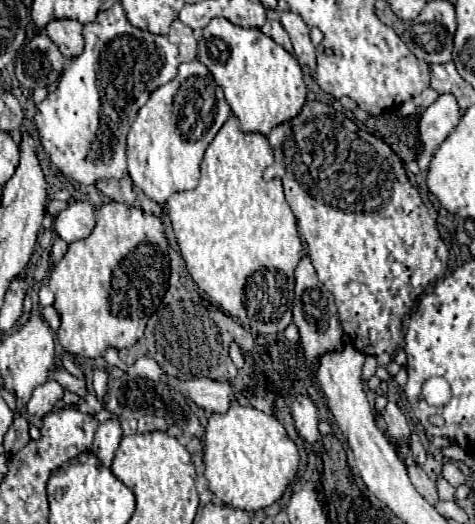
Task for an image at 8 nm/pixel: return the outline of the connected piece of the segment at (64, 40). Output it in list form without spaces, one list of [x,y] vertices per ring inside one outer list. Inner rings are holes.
[[[71,19],[51,21],[51,23],[45,27],[45,33],[51,37],[51,41],[59,47],[59,51],[61,51],[67,59],[75,59],[77,55],[81,55],[81,51],[83,51],[83,47],[85,47],[83,25],[71,21]]]

